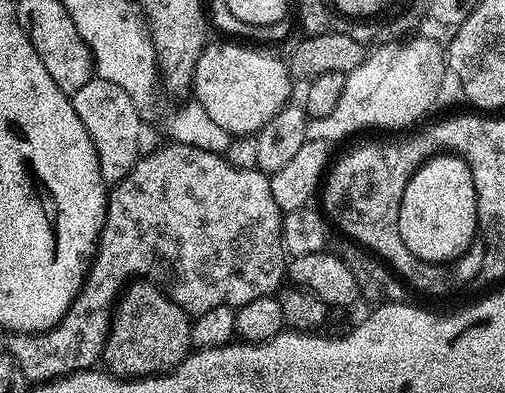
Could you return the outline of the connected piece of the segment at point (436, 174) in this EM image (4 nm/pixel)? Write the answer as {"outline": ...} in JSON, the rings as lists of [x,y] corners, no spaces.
{"outline":[[[438,153],[417,168],[399,205],[399,233],[415,257],[432,263],[451,263],[475,242],[479,235],[475,181],[458,155]]]}

